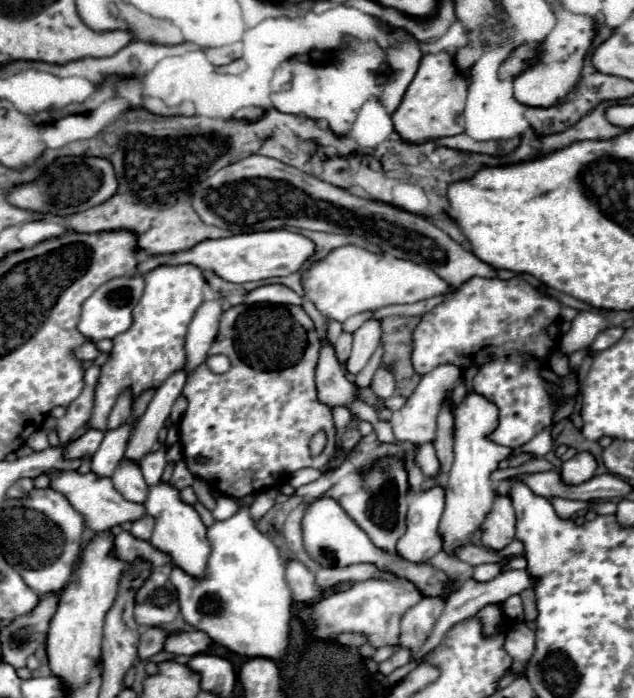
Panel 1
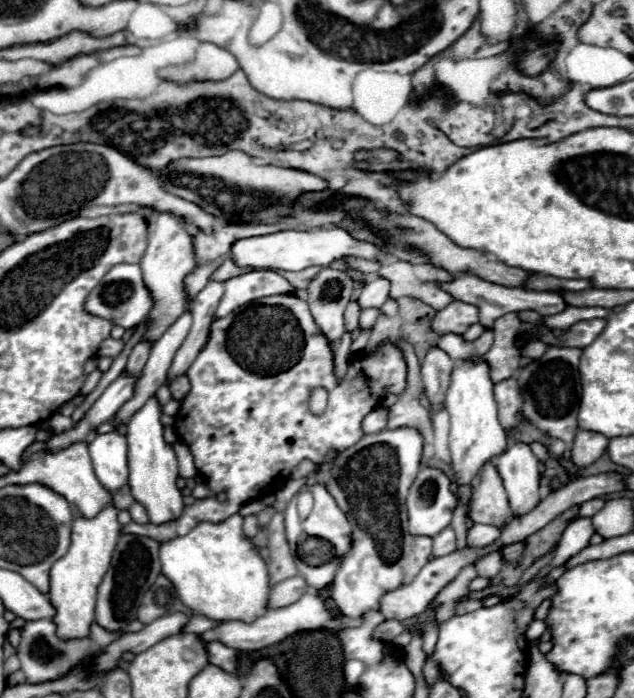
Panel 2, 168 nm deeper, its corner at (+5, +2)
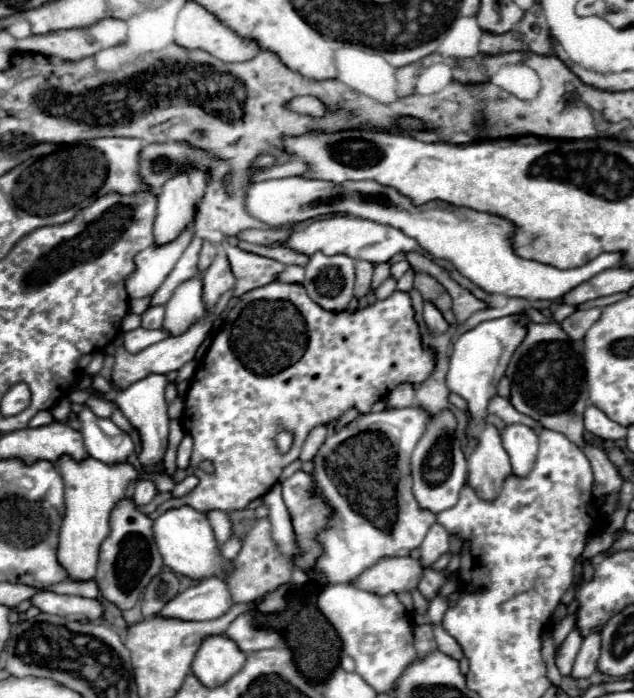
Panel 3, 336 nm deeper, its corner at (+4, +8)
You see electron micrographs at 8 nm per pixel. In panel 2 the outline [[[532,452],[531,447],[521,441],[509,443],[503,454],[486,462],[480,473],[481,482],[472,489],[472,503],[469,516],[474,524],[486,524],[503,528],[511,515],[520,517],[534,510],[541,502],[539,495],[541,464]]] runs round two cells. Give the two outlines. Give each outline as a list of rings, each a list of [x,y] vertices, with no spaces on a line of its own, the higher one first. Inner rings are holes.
[[[521,441],[509,443],[503,454],[492,463],[496,467],[507,491],[513,517],[520,517],[534,510],[541,502],[539,495],[541,464],[531,447]]]
[[[490,462],[482,466],[481,482],[472,489],[469,516],[474,524],[486,524],[503,528],[512,515],[507,491],[496,467]]]

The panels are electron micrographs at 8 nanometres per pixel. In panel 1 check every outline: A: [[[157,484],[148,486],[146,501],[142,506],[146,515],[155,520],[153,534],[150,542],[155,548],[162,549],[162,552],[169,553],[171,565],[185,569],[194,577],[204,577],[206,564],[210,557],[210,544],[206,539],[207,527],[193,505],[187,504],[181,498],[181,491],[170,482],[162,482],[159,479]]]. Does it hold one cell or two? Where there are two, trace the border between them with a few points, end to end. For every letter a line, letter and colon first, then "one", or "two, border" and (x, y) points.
A: one

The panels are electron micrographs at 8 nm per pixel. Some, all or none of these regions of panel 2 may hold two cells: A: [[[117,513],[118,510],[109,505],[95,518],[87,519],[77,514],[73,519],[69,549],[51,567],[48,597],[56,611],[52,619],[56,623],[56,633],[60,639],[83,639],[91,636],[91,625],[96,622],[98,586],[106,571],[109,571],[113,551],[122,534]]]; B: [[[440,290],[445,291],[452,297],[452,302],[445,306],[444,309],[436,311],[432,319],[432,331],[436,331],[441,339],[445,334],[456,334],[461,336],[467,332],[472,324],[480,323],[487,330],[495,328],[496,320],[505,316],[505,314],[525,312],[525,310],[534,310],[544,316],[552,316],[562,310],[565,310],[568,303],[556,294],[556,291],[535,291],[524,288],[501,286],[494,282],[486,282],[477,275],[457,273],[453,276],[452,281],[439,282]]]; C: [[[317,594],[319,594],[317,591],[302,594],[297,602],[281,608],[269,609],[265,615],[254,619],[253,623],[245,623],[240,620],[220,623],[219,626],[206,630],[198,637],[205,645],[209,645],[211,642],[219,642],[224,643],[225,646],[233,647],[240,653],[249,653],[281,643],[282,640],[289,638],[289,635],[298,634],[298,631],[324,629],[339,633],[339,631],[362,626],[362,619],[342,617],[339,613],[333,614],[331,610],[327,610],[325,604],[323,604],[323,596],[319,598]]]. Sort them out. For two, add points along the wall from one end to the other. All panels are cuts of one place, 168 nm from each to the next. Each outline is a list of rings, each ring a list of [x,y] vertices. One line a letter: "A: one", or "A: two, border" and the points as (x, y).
A: one
B: two, border (452, 299), (472, 303), (478, 310), (479, 322)
C: one

